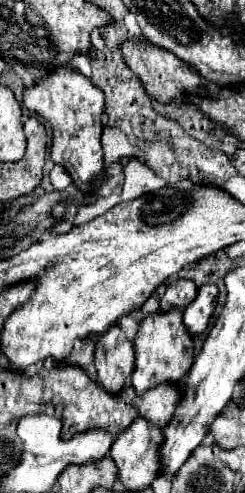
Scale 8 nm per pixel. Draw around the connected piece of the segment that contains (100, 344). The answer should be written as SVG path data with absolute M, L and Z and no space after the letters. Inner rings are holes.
M110 328L100 334L94 350L94 362L98 370L98 384L116 394L124 388L126 378L134 370L134 346L130 340L120 340L118 328Z

